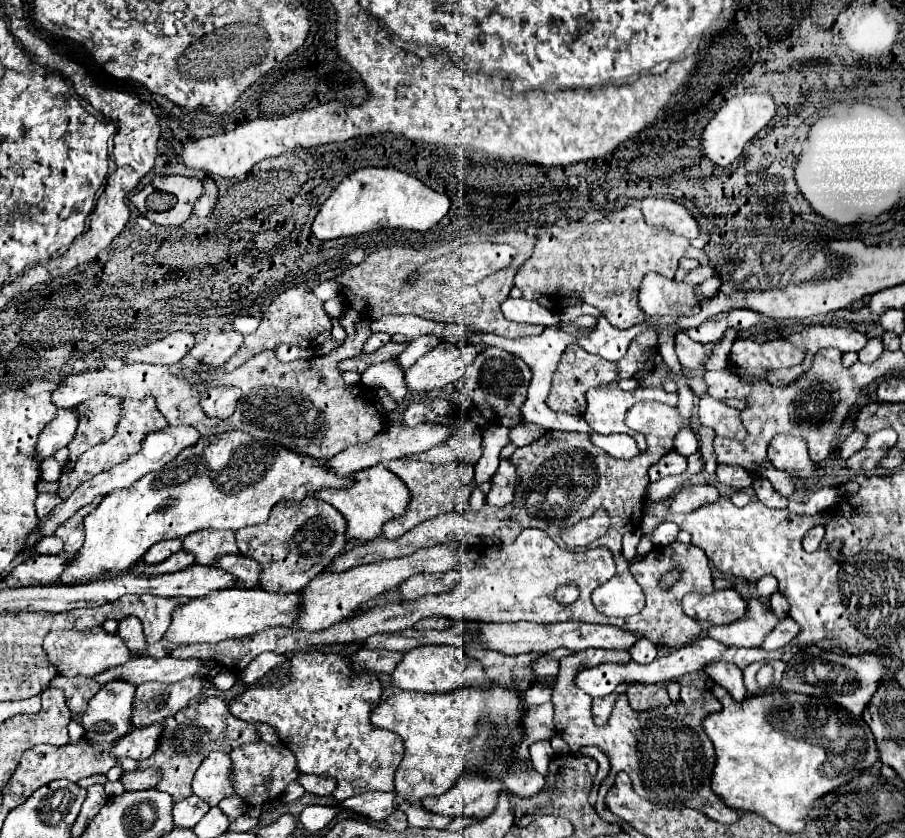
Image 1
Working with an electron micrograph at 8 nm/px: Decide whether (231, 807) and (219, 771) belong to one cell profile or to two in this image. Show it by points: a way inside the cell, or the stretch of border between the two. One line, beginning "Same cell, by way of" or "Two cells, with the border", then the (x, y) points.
Two cells, with the border (218, 806), (220, 802), (223, 799), (225, 799), (225, 797), (235, 794)

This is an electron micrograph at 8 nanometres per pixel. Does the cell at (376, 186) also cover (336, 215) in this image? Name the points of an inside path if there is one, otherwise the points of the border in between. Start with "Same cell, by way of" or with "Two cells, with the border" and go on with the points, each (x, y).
Same cell, by way of (346, 214)

